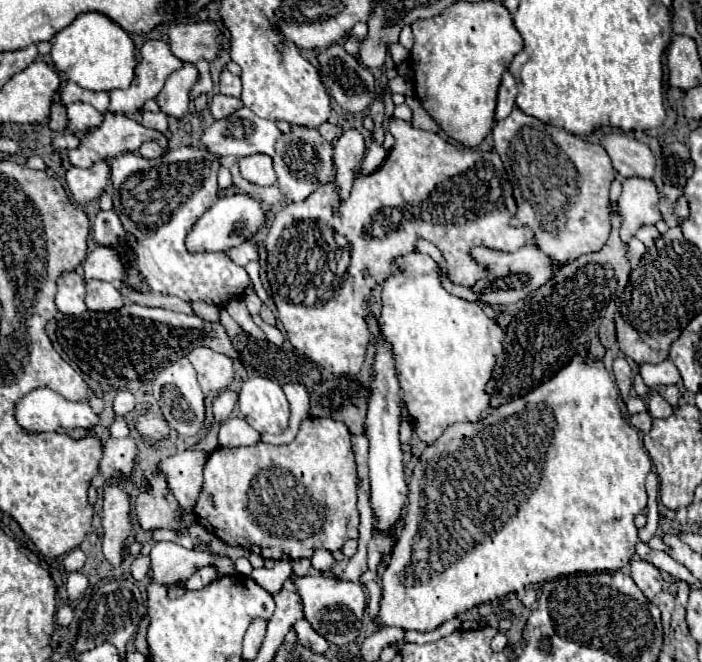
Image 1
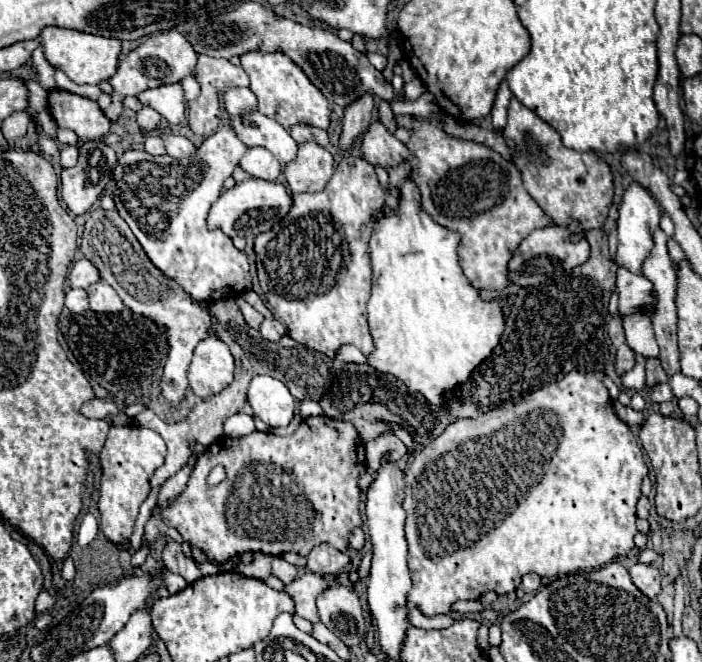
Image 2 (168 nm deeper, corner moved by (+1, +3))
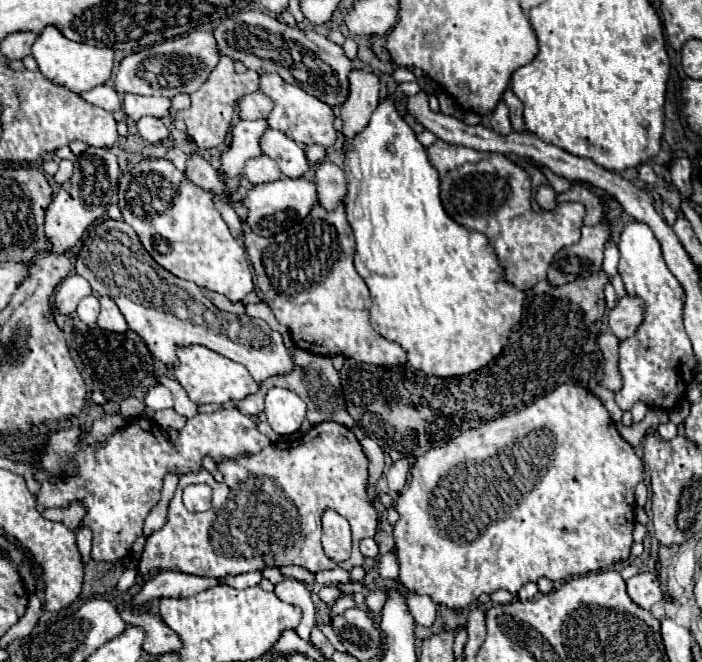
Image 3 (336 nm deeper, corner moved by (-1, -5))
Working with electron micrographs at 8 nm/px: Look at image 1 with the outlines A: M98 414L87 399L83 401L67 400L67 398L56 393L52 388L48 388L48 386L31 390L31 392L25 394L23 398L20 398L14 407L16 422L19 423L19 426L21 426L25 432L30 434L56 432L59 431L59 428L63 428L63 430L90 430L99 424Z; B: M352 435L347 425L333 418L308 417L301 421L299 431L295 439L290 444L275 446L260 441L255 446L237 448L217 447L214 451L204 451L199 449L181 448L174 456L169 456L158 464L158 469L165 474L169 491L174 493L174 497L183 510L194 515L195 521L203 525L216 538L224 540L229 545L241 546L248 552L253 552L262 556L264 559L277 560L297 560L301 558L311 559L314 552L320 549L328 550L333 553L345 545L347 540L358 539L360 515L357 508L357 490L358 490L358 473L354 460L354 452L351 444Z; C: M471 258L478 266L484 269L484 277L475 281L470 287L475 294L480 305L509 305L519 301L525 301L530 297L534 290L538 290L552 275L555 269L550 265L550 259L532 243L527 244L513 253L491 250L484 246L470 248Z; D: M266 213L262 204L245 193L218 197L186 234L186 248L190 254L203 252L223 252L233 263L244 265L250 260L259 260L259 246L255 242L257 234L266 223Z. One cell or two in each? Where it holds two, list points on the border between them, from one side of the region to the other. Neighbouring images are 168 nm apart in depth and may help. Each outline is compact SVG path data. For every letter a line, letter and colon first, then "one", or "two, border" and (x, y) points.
A: one
B: two, border (210, 451), (203, 466), (202, 487), (194, 503), (194, 514)
C: one
D: two, border (253, 238), (250, 237), (235, 247), (230, 247), (225, 252)

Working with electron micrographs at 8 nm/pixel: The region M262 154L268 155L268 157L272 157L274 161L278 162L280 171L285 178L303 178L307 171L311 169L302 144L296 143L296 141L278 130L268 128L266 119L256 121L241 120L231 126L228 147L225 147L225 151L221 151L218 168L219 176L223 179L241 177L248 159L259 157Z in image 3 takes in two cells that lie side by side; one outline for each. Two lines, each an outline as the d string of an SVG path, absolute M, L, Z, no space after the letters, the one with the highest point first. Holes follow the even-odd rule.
M266 119L243 121L231 126L228 147L219 157L219 176L221 178L241 177L248 159L262 155L260 139L268 129Z
M266 129L259 144L262 154L278 162L285 178L303 178L311 169L302 144L296 143L278 130Z

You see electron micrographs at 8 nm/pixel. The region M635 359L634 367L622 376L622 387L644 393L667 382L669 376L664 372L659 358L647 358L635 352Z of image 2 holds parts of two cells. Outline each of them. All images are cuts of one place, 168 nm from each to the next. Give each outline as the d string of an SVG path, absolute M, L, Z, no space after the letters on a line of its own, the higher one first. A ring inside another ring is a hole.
M635 352L635 359L636 363L634 367L622 376L622 387L631 390L633 389L634 392L644 393L648 391L645 374L645 363L647 357Z
M647 358L645 363L646 386L649 389L654 386L666 383L669 376L664 372L659 358Z

